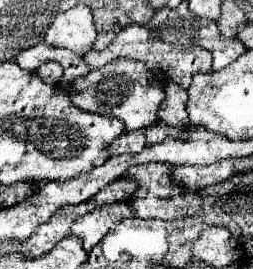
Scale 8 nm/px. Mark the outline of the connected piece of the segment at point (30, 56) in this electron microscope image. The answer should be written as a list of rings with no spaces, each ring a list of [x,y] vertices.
[[[42,42],[36,44],[36,46],[32,46],[32,48],[28,48],[28,50],[24,50],[24,52],[20,52],[18,58],[16,58],[16,64],[18,64],[20,68],[32,70],[32,72],[34,72],[42,62],[44,62],[44,44],[42,44]]]

